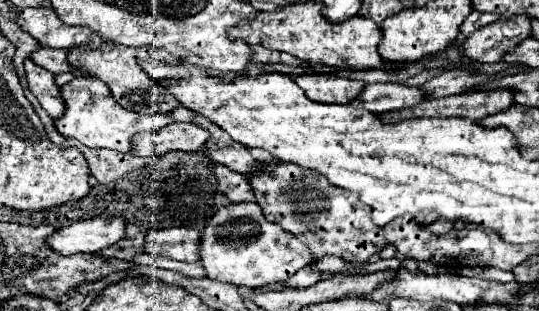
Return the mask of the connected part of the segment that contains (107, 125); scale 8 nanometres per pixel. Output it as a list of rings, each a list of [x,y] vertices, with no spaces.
[[[76,76],[72,82],[62,86],[60,92],[62,92],[62,98],[66,100],[66,112],[62,118],[56,120],[56,128],[64,136],[78,138],[88,148],[112,148],[118,152],[130,152],[134,148],[134,144],[132,144],[134,134],[154,132],[154,130],[162,128],[164,124],[174,122],[174,118],[170,114],[146,116],[146,114],[138,114],[138,112],[130,112],[130,110],[122,108],[114,100],[110,88],[94,76]]]

